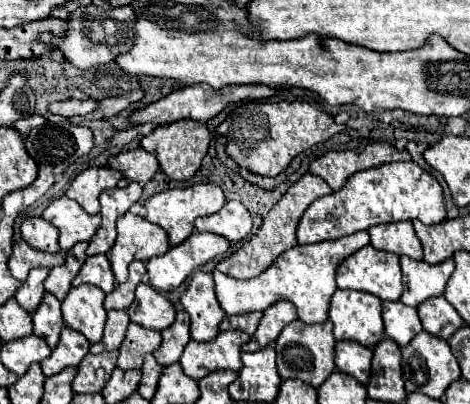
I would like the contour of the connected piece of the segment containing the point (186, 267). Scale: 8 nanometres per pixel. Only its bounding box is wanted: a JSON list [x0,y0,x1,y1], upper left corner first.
[147,233,229,291]

